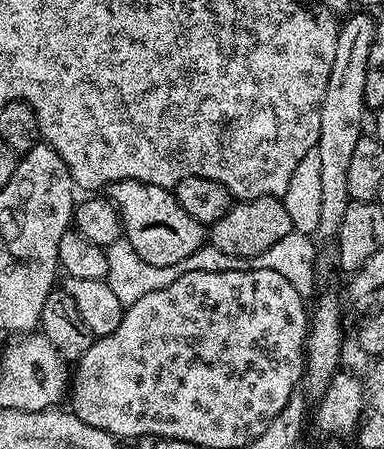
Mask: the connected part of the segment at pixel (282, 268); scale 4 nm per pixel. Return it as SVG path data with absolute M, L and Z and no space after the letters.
M296 230L288 236L284 236L284 240L272 244L272 248L268 248L268 252L260 252L260 256L255 258L228 256L224 252L220 252L220 248L204 244L199 250L192 252L192 256L188 256L188 260L180 260L180 264L157 266L156 264L144 264L144 260L140 260L140 256L136 256L132 244L128 244L124 240L113 242L111 246L105 247L105 251L108 256L108 272L104 280L110 285L116 300L120 300L120 304L124 308L136 304L136 300L140 300L140 296L148 296L148 292L168 288L168 284L172 284L172 280L180 280L180 276L184 276L188 272L200 272L201 270L204 272L220 272L221 270L280 272L280 276L284 276L284 280L288 280L288 284L292 284L292 288L296 288L296 292L310 296L314 290L316 263L320 253L319 247L311 235L302 234Z

